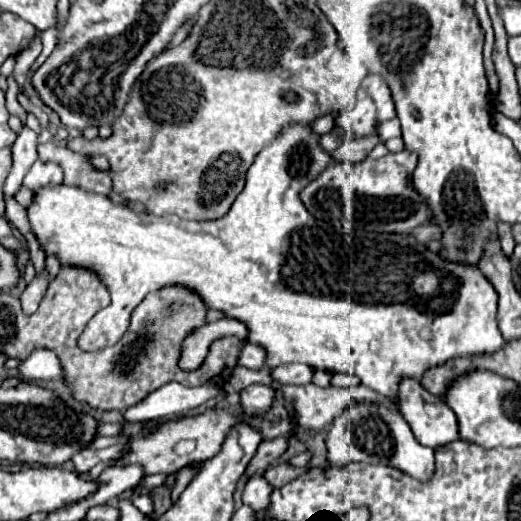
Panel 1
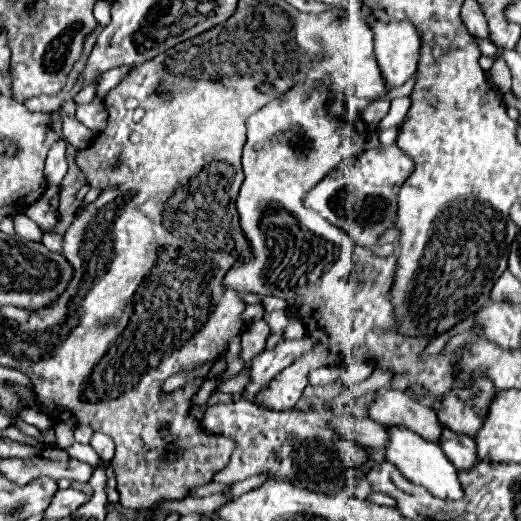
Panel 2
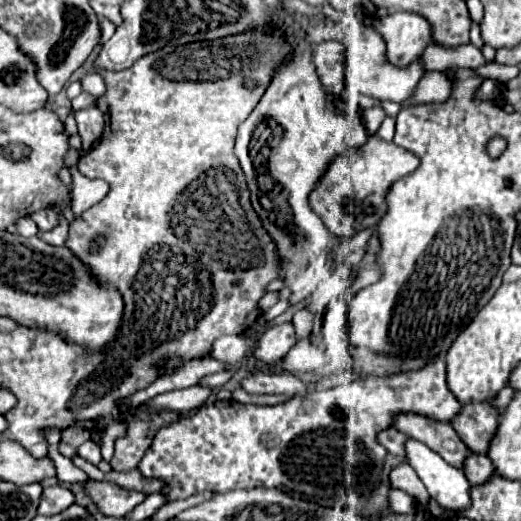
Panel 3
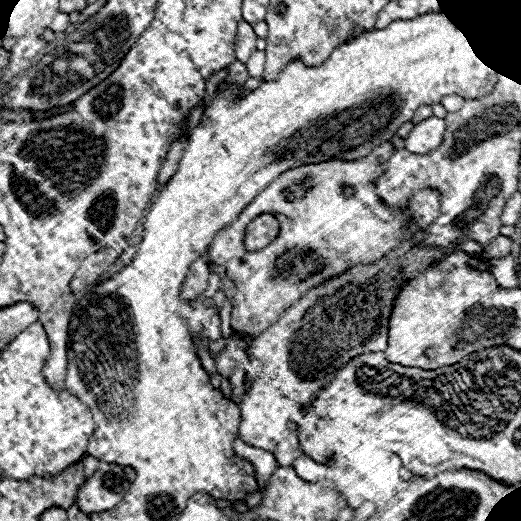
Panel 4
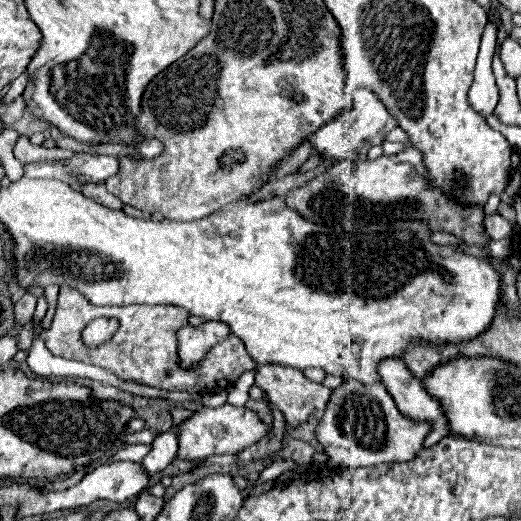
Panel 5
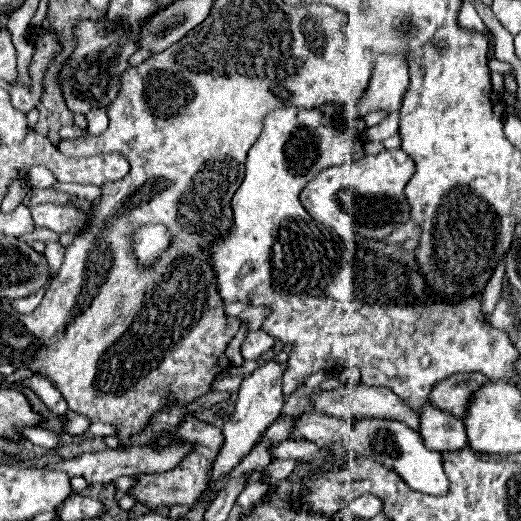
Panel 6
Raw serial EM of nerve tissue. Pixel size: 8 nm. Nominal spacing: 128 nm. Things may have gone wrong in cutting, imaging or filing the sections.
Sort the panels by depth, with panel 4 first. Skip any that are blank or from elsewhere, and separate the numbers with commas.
4, 3, 2, 6, 1, 5

